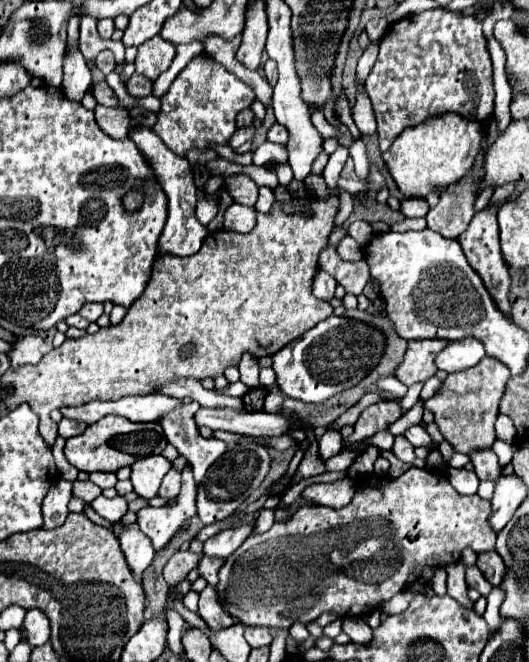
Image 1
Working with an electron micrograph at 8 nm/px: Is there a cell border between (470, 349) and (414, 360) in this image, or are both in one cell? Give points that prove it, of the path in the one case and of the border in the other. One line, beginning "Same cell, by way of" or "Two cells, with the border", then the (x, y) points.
Two cells, with the border (437, 369), (435, 363), (436, 356), (440, 354), (440, 352), (446, 346), (448, 346), (450, 342)

